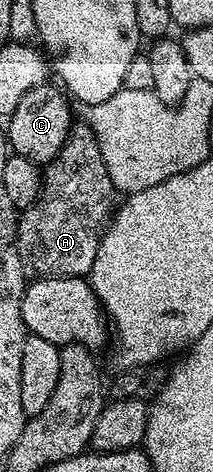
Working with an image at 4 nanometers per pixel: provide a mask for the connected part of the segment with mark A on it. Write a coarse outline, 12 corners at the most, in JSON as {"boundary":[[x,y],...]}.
{"boundary":[[76,122],[19,213],[33,277],[87,277],[114,212],[88,122]]}

